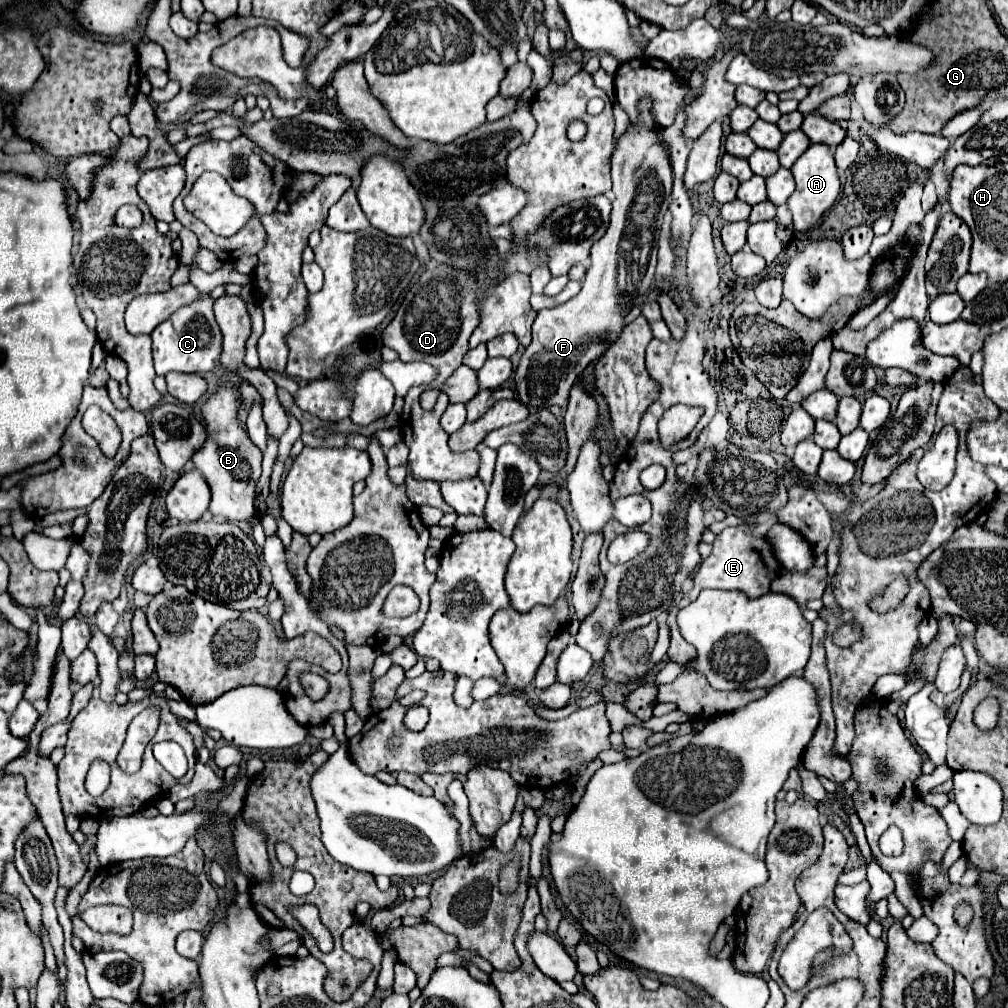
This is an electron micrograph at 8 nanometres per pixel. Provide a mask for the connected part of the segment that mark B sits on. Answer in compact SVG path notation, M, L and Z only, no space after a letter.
M234 383L222 385L202 407L202 417L206 421L208 439L206 443L196 451L192 457L194 467L204 475L204 479L210 485L212 501L210 501L210 513L218 519L226 519L232 523L248 521L256 515L254 511L254 489L260 479L260 463L262 463L262 451L250 441L248 433L238 423L238 407L240 399L236 397Z

